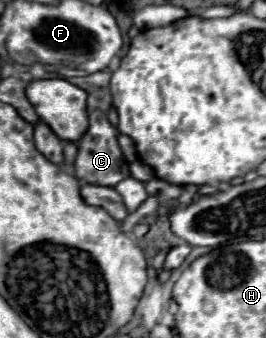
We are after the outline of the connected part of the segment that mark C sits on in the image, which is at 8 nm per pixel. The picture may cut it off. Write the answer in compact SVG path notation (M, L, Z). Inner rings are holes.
M102 110L90 112L90 126L78 142L78 156L74 162L74 170L76 178L82 184L98 184L98 186L116 186L118 182L130 176L128 162L124 160L122 150L118 146L118 130L110 124L110 120Z

